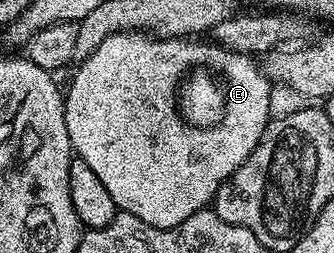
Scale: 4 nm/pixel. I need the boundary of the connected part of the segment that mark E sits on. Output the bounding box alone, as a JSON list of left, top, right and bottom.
[64,32,273,230]

